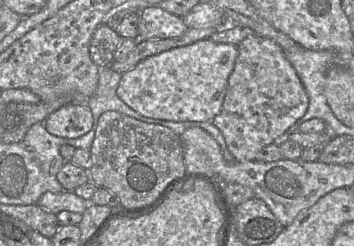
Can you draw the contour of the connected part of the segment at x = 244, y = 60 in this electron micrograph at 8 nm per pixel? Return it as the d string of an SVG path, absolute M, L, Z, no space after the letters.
M254 34L237 45L239 55L229 77L220 112L212 120L222 132L227 147L237 162L255 161L257 154L290 129L307 112L309 97L285 51L276 42Z

